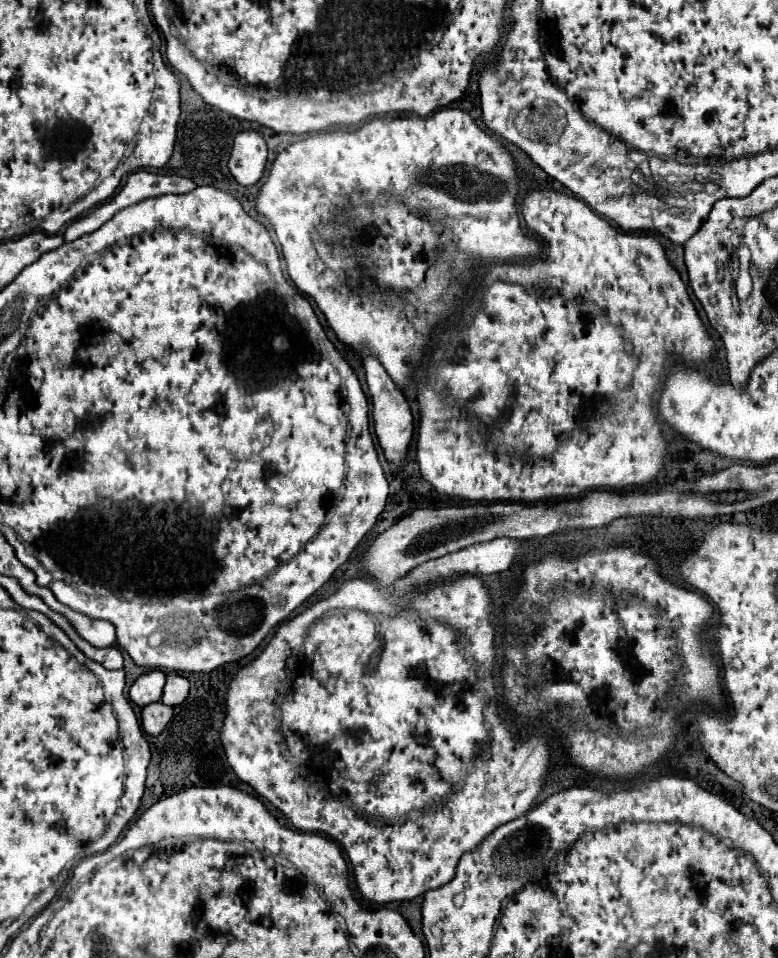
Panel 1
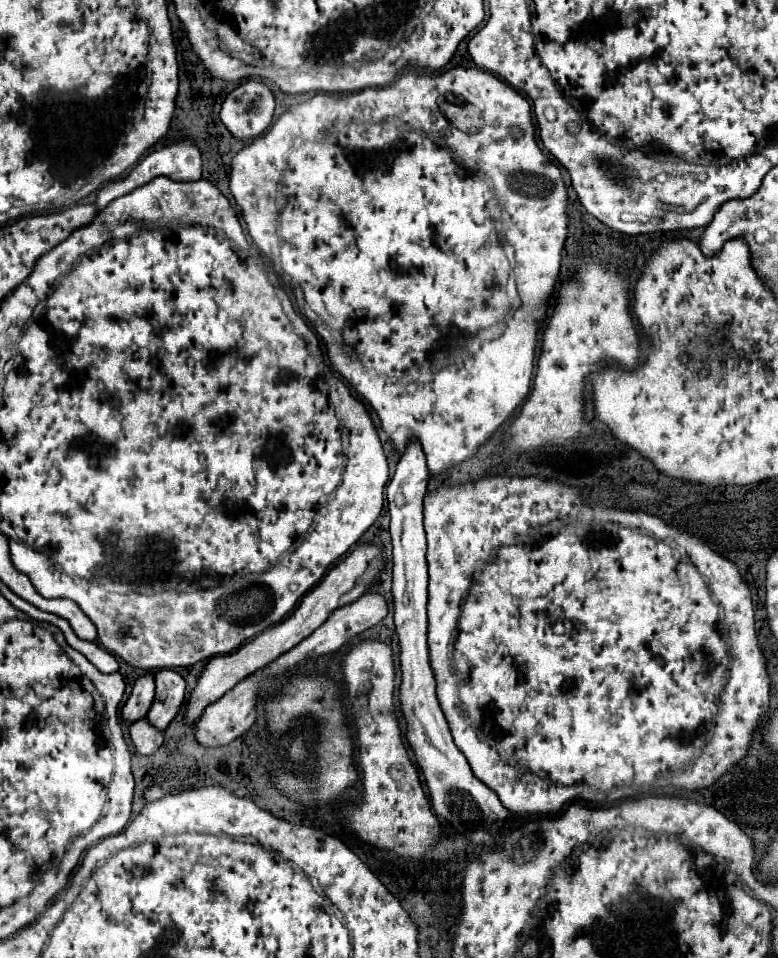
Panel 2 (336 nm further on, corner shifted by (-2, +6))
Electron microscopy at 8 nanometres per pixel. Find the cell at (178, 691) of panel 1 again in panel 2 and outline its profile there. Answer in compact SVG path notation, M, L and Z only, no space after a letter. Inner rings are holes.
M160 670L156 674L156 696L146 714L146 720L150 720L154 728L164 732L166 726L172 722L172 718L182 708L184 692L186 692L186 682L178 672Z

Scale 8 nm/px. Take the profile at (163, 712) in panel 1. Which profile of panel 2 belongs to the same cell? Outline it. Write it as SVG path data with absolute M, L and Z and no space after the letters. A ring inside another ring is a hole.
M146 718L132 724L128 734L130 734L130 742L142 756L150 756L162 746L162 732L154 730Z

